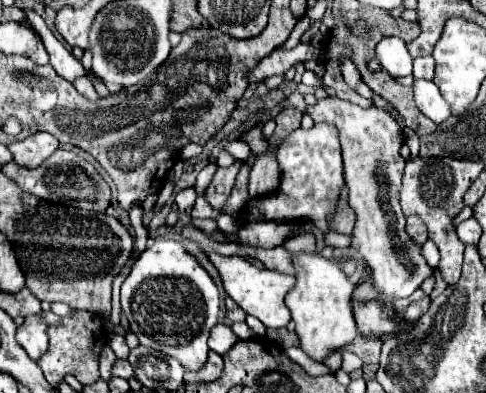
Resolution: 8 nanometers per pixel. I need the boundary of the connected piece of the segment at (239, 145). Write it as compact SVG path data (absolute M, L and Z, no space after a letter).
M228 141L224 149L226 149L236 161L240 161L240 163L246 163L246 161L250 159L250 155L252 155L250 147L246 147L244 141Z

